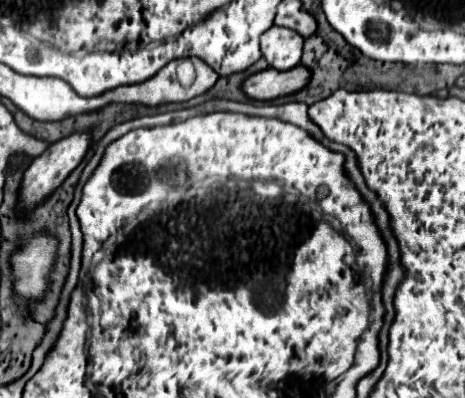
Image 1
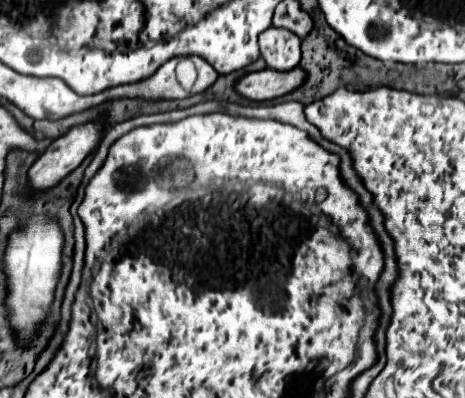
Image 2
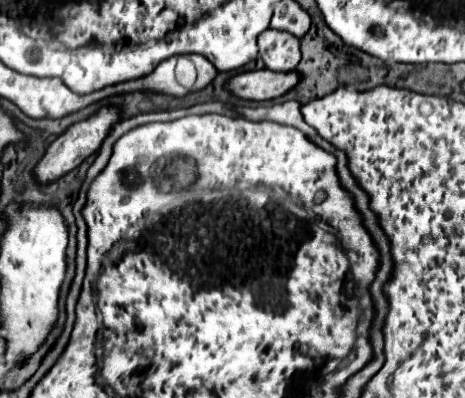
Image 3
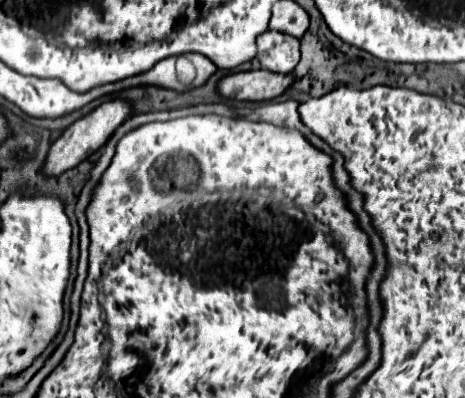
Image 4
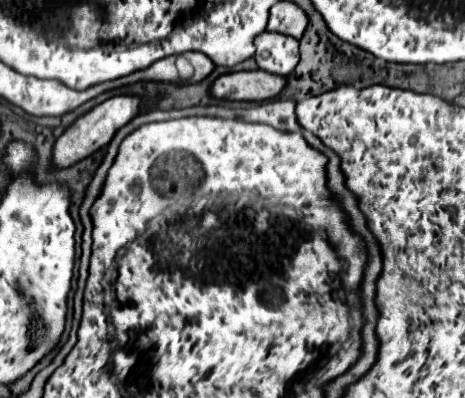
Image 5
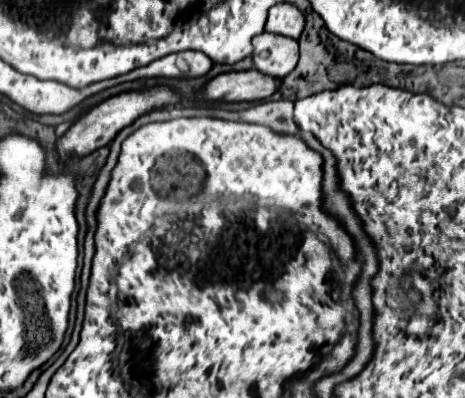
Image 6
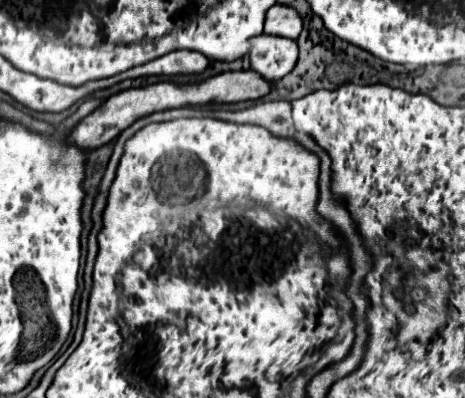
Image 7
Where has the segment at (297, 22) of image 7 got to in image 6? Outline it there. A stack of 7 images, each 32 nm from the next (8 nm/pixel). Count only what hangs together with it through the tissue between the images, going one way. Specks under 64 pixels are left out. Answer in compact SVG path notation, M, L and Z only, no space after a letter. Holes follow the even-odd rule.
M274 4L268 12L266 20L266 32L298 38L304 30L304 16L302 12L292 4Z

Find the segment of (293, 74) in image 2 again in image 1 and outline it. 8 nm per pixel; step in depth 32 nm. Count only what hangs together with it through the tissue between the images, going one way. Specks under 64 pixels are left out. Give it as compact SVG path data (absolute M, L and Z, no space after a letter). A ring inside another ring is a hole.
M296 66L288 72L266 68L248 76L242 84L242 92L252 100L274 100L298 92L308 84L310 72L304 66Z

